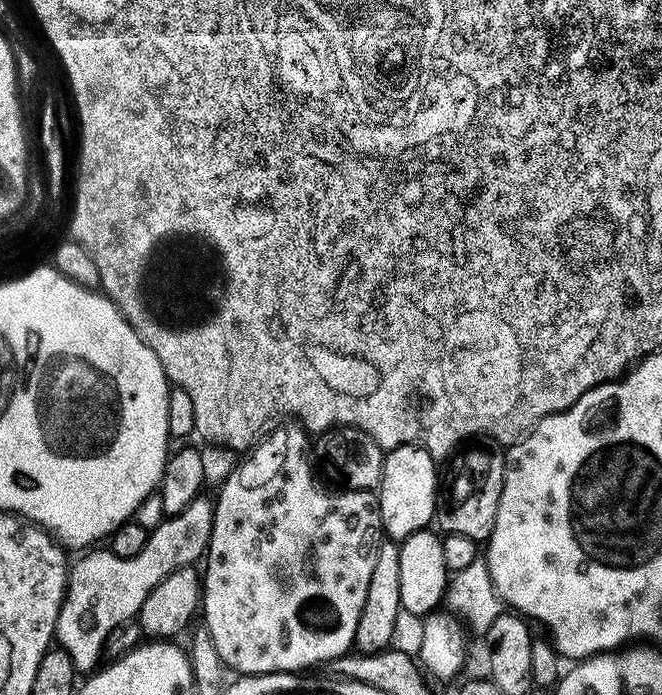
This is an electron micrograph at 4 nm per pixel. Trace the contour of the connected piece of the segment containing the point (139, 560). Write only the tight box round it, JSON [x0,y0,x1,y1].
[54,498,213,673]

